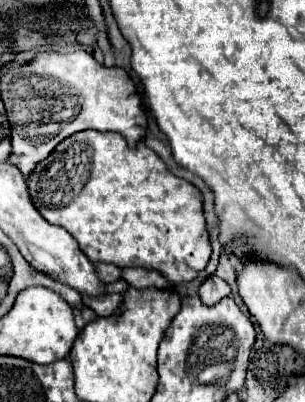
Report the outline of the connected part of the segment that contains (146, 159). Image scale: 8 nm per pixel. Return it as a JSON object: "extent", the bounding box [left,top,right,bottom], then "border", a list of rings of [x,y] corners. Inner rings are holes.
{"extent":[28,130,212,286],"border":[[[82,130],[80,134],[74,134],[70,138],[66,138],[64,142],[60,142],[54,152],[40,164],[40,172],[36,168],[36,172],[32,172],[32,176],[28,178],[28,190],[30,190],[30,196],[34,200],[34,204],[38,206],[40,214],[54,226],[62,226],[66,228],[74,238],[76,242],[80,244],[80,250],[88,256],[88,258],[94,258],[94,262],[108,262],[108,264],[114,264],[114,266],[120,266],[120,268],[126,268],[126,266],[140,266],[140,268],[146,268],[146,270],[158,270],[172,286],[178,286],[182,282],[192,282],[198,272],[202,272],[210,260],[210,254],[212,254],[212,246],[210,246],[210,238],[208,238],[208,230],[206,230],[206,218],[204,218],[204,210],[202,210],[202,194],[196,186],[192,186],[190,182],[174,176],[166,164],[160,160],[160,156],[150,150],[144,142],[140,142],[138,148],[128,148],[124,136],[120,134],[114,134],[114,132],[98,132],[98,130]]]}

